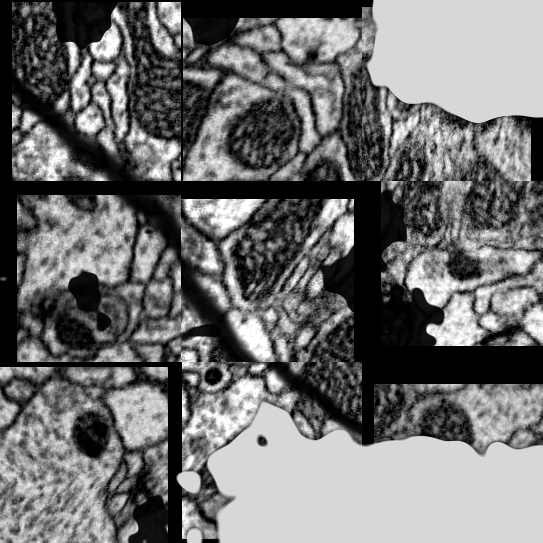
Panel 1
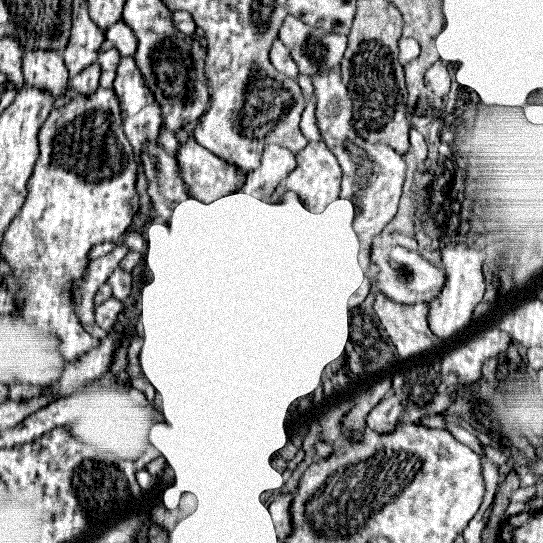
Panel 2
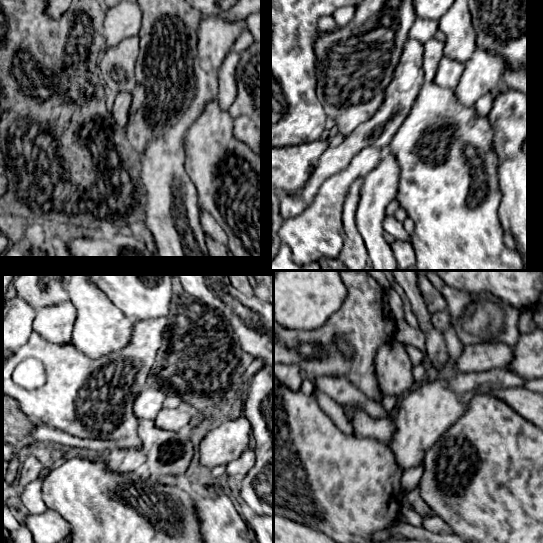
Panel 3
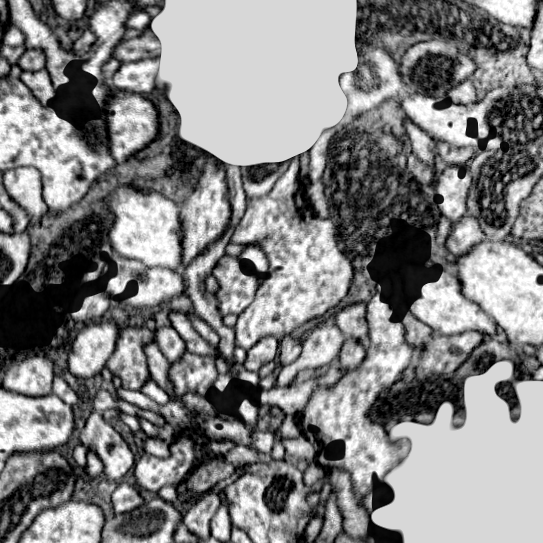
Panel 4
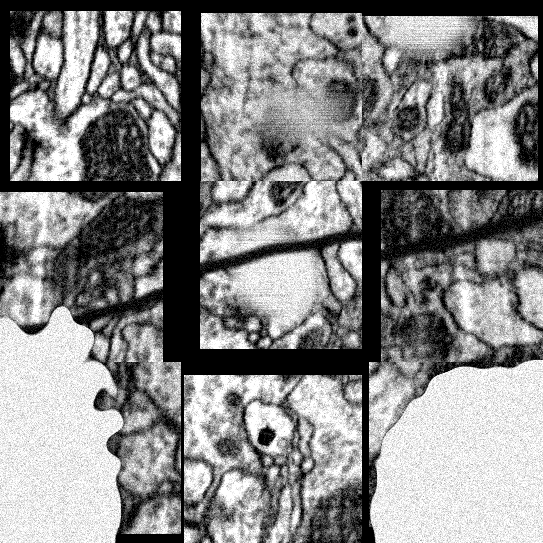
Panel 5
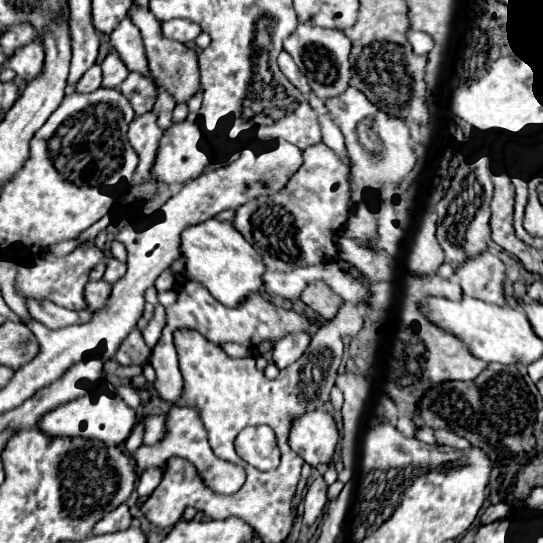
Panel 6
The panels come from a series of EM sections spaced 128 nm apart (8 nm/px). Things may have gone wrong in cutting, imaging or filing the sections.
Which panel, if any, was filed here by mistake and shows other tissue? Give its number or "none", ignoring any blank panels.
none

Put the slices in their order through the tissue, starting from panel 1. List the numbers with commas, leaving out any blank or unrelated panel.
1, 3, 2, 6, 5, 4

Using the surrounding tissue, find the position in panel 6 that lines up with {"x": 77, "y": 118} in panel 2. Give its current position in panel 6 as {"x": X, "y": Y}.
{"x": 73, "y": 124}

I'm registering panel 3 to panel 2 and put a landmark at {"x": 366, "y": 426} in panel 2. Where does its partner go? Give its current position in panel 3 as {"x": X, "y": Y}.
{"x": 157, "y": 446}

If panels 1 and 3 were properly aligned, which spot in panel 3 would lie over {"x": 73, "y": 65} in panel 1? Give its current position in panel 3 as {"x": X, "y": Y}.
{"x": 469, "y": 23}

